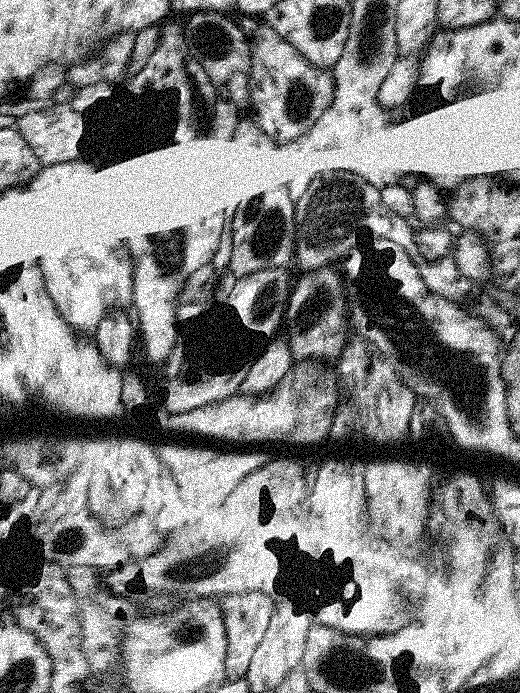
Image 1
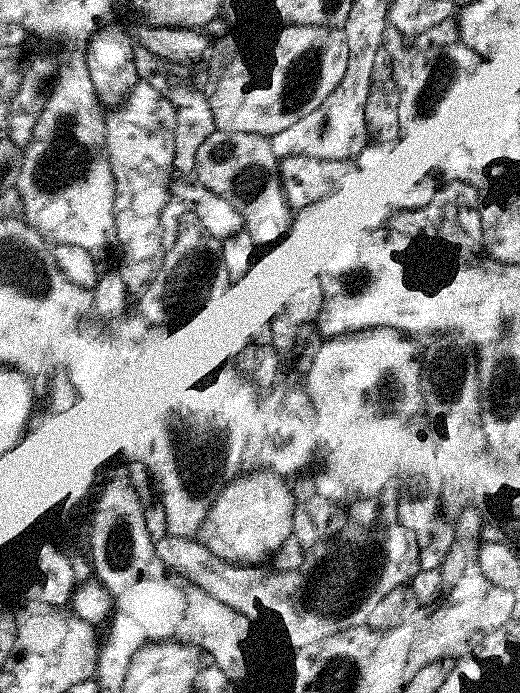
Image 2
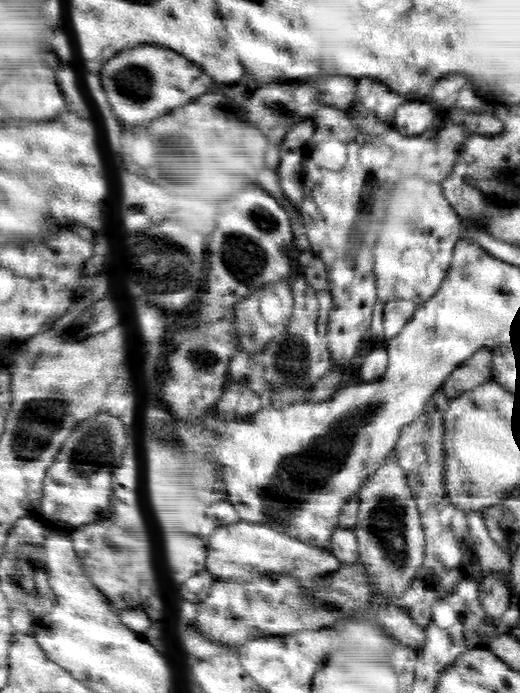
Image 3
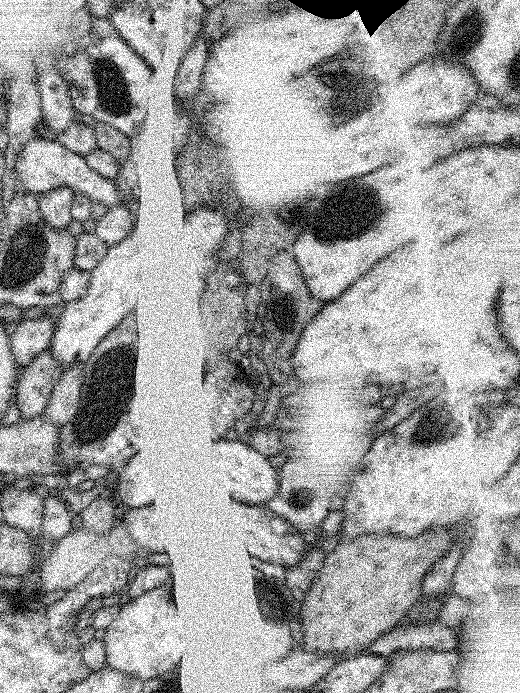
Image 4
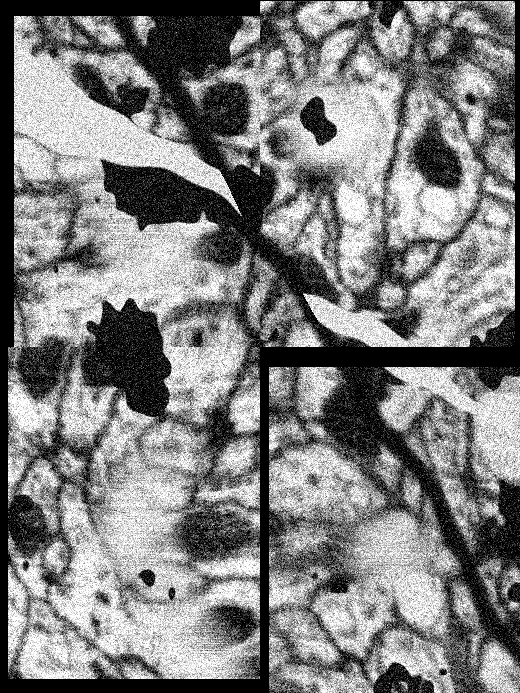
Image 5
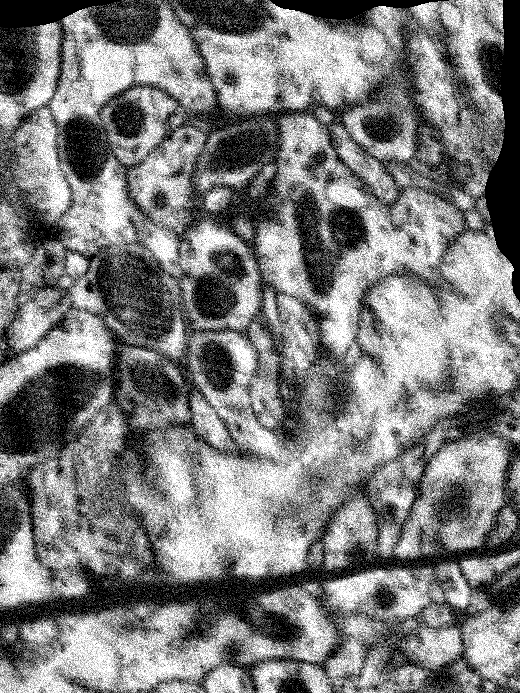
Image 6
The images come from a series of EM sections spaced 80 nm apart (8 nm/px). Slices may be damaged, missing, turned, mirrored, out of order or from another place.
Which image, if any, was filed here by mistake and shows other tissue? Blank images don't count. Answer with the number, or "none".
4

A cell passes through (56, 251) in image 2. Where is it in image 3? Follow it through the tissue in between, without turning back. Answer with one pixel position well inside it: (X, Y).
(397, 315)

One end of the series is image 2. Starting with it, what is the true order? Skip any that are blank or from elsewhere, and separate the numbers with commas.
2, 5, 3, 1, 6

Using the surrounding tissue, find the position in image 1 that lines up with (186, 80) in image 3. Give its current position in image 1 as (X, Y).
(283, 19)

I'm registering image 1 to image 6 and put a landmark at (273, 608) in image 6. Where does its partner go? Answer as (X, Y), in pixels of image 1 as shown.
(201, 547)

